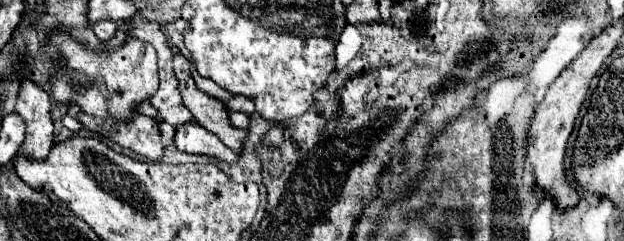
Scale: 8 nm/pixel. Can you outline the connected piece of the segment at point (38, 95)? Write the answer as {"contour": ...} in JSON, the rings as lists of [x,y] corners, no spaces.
{"contour":[[[24,81],[20,85],[18,93],[18,103],[16,111],[24,117],[26,123],[26,139],[20,147],[20,151],[28,157],[44,159],[54,145],[52,133],[54,133],[54,123],[50,115],[50,97],[48,93],[38,87],[32,81]]]}

